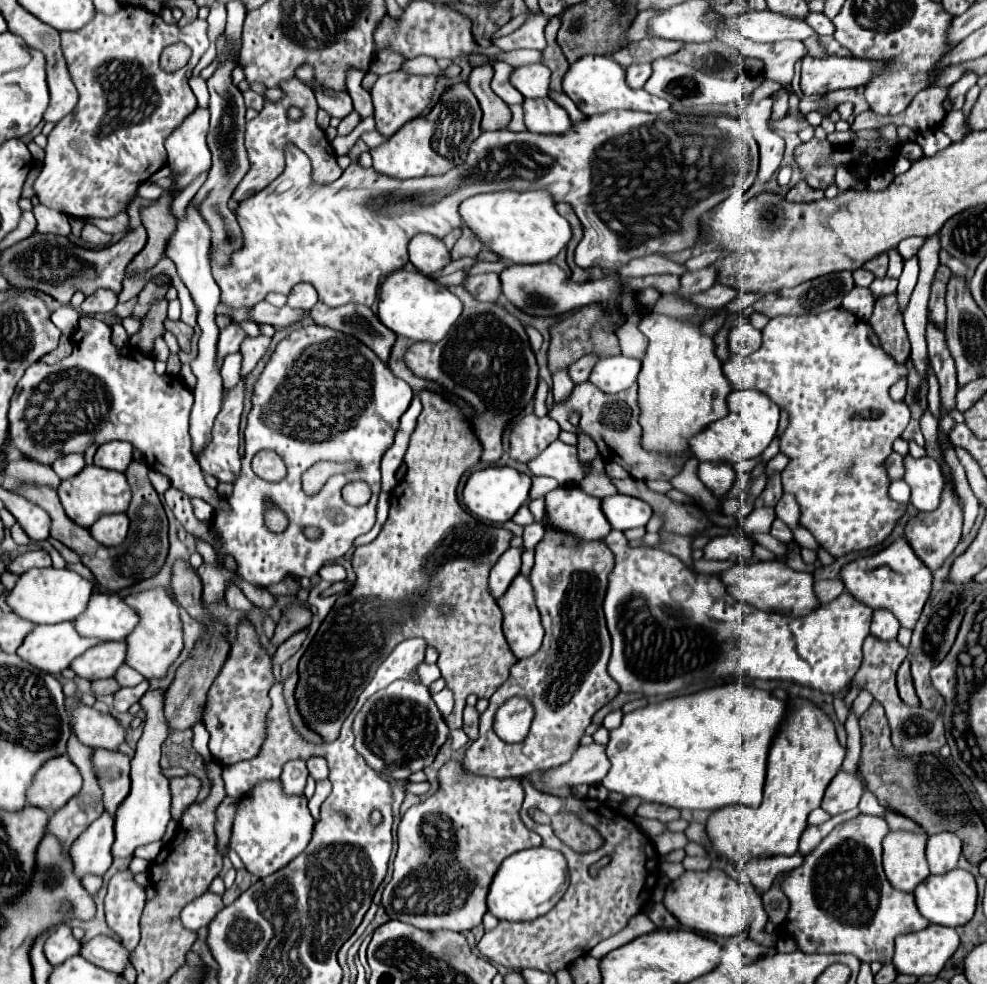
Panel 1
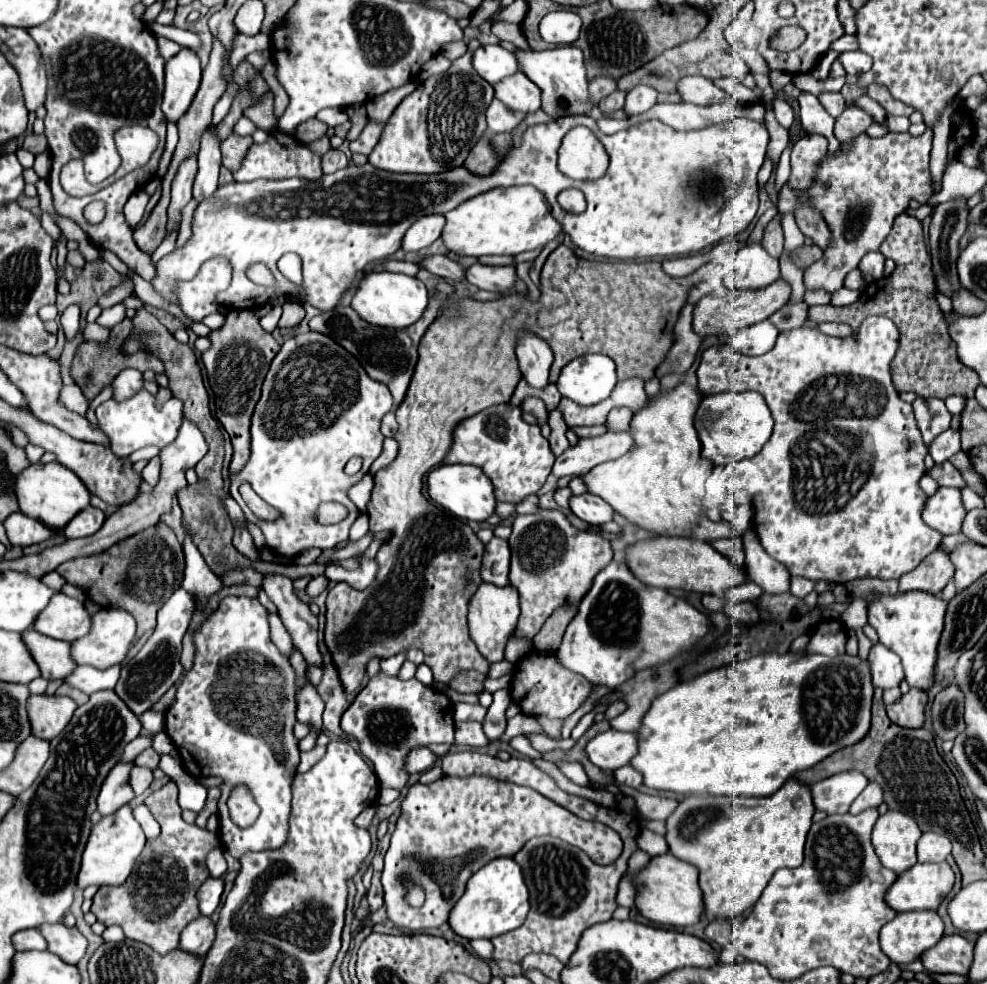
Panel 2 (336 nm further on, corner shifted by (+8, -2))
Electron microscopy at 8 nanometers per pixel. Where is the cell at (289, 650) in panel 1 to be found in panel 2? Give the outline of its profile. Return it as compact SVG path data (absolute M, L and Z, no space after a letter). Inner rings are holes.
M325 575L313 577L313 579L309 581L309 585L307 585L307 593L309 593L311 597L317 597L323 589L327 589L327 585L329 585L329 579L327 579Z

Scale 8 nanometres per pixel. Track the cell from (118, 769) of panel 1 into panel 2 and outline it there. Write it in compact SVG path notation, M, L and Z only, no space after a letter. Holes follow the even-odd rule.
M133 767L131 771L131 787L135 791L135 795L141 795L153 781L153 771L147 767Z

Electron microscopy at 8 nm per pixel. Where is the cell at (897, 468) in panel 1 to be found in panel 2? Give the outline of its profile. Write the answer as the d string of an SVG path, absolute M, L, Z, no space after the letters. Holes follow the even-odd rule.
M945 461L945 463L941 463L941 465L935 465L935 467L929 471L929 475L931 475L941 487L955 487L955 489L967 487L967 483L965 483L965 479L961 477L961 473L959 473L949 461Z

